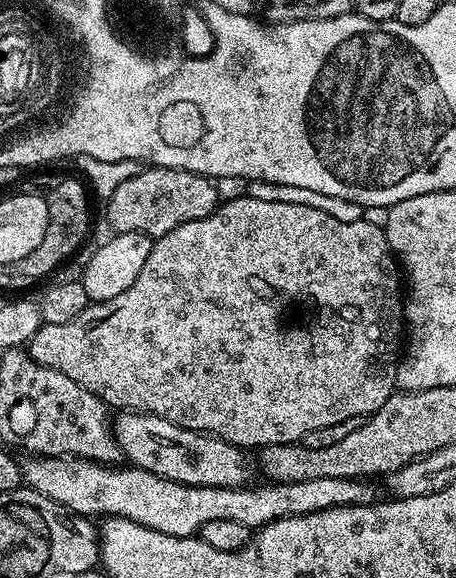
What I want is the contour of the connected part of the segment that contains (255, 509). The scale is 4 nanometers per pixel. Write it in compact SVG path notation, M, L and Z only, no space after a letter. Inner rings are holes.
M26 457L21 460L22 477L25 486L40 492L52 502L69 509L78 517L113 517L130 519L136 525L156 529L172 537L194 537L201 532L208 521L240 521L251 529L267 527L272 521L284 517L300 517L308 513L320 513L333 507L355 507L375 502L373 482L366 479L349 479L348 477L315 477L313 481L292 481L291 483L265 482L264 487L193 487L164 477L148 473L139 467L129 465L107 465L94 463L90 459L71 459L69 457Z

